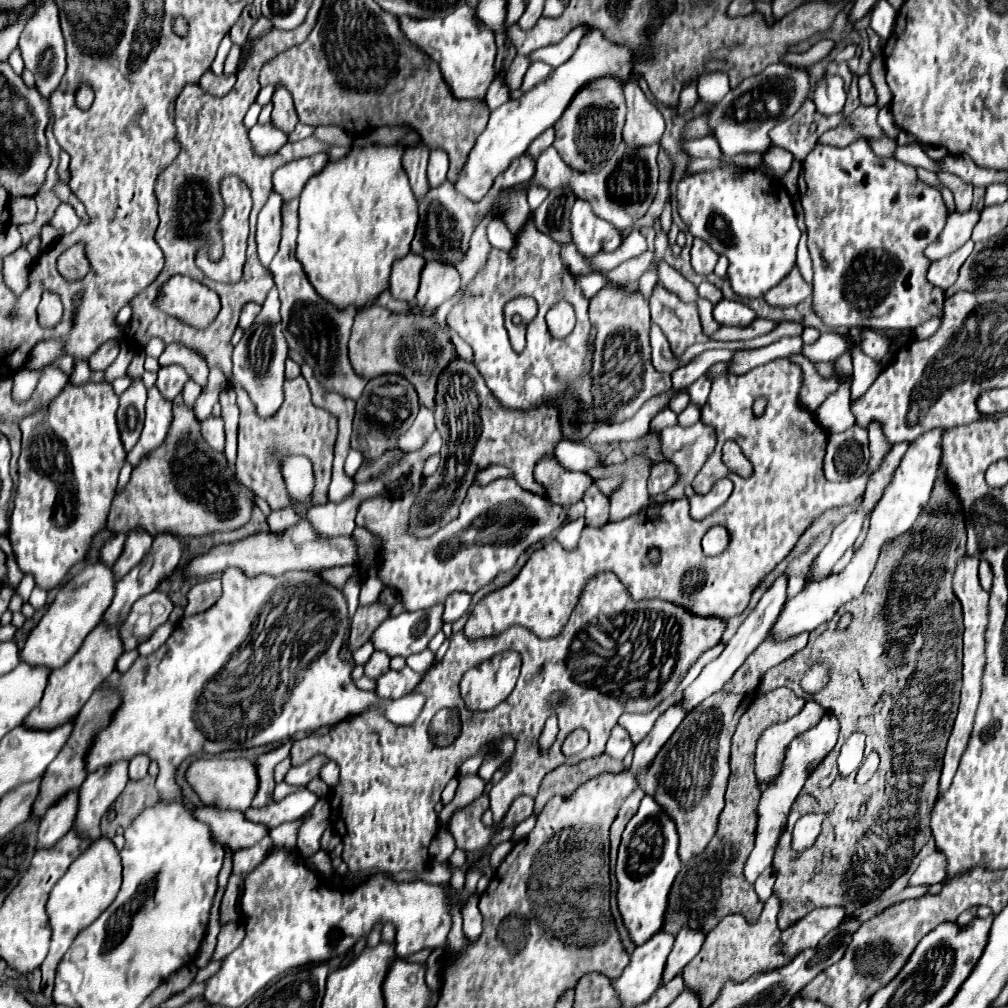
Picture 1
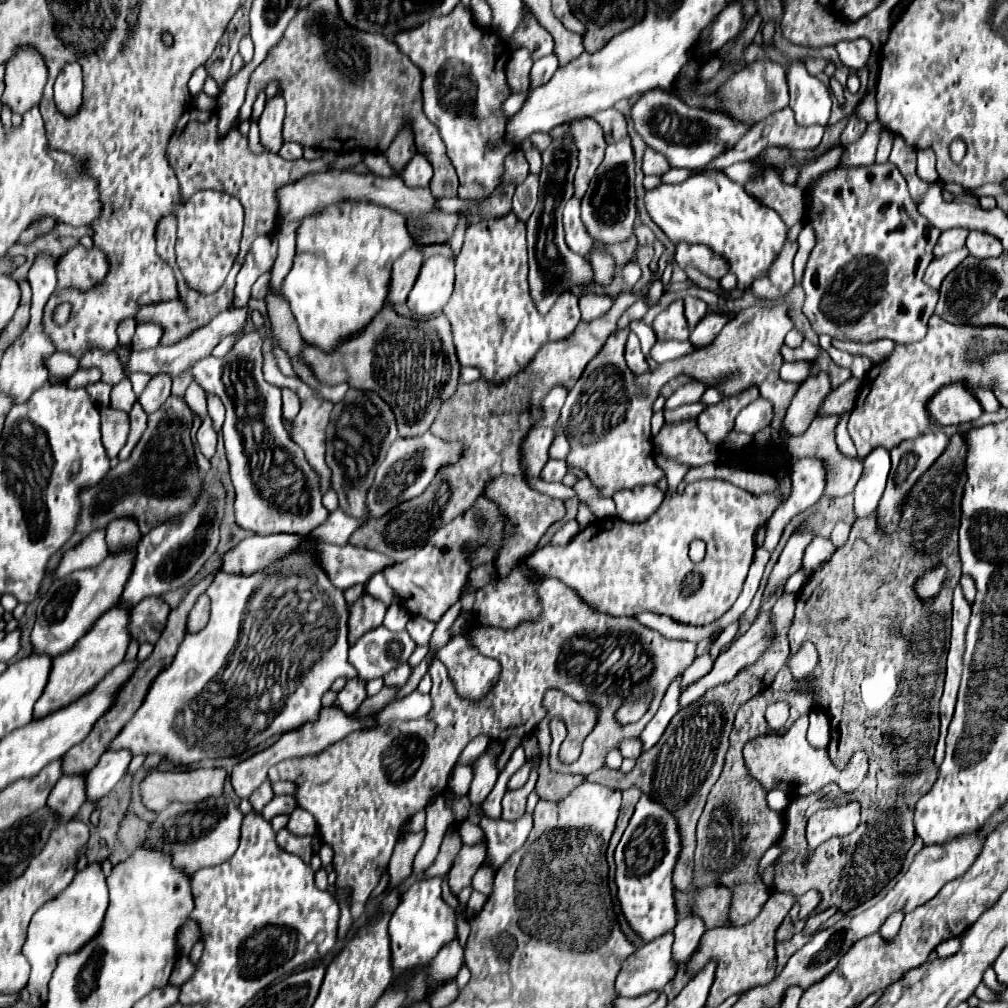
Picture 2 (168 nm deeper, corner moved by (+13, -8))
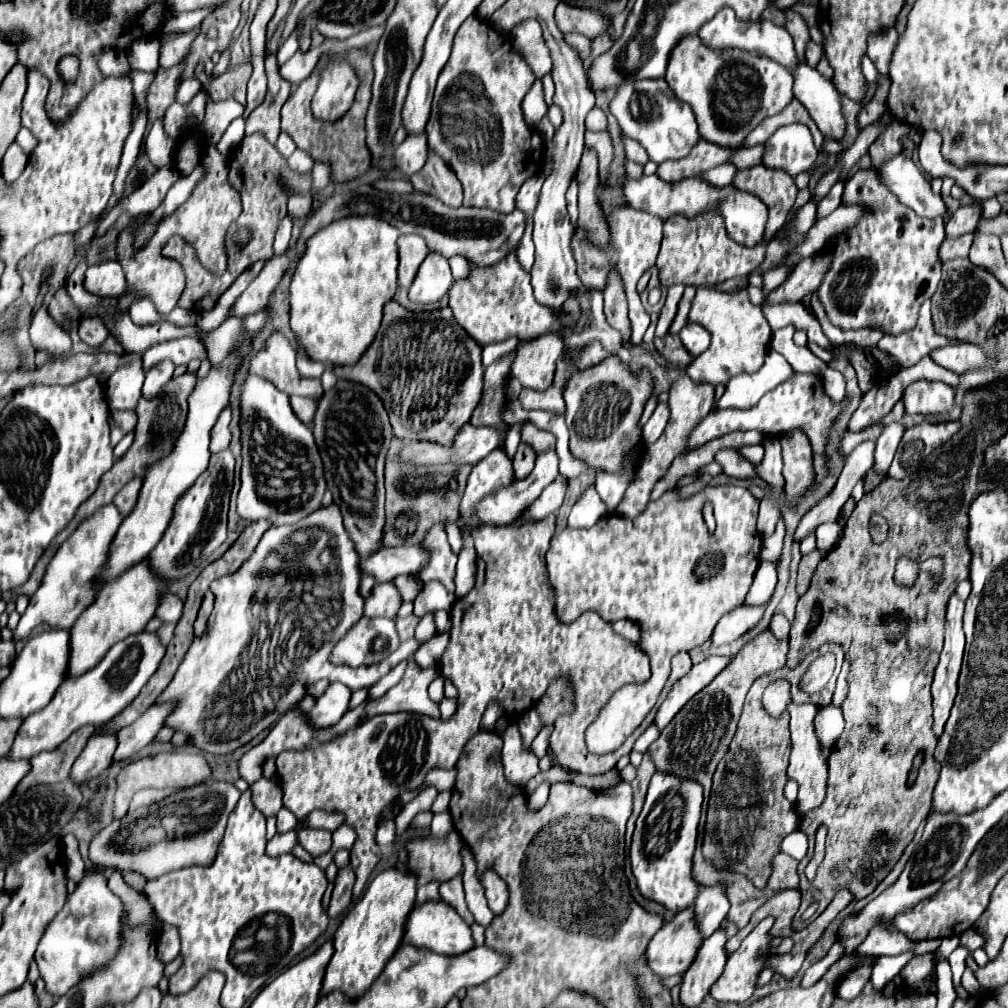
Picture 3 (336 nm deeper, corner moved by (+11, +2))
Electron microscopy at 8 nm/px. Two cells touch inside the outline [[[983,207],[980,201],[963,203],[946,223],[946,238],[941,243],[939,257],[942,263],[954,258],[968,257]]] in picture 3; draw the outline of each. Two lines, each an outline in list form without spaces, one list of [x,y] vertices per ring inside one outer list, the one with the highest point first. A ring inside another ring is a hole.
[[[980,201],[963,203],[946,223],[946,237],[957,238],[973,231],[977,232],[982,212]]]
[[[973,231],[973,233],[967,233],[957,238],[946,237],[939,249],[939,257],[942,263],[954,258],[968,257],[976,233],[976,231]]]

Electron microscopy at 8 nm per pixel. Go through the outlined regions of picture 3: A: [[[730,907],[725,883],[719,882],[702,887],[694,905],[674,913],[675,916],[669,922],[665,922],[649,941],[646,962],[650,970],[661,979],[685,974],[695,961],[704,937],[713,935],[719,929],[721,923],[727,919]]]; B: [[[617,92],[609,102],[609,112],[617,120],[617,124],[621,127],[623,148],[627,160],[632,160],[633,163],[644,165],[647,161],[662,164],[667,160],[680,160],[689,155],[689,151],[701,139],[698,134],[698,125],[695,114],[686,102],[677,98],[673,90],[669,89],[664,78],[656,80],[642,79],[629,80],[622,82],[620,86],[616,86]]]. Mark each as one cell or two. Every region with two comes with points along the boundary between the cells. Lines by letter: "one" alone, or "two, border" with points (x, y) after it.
A: two, border (693, 906), (697, 925), (704, 936)
B: two, border (623, 135), (635, 140), (644, 150), (649, 160)

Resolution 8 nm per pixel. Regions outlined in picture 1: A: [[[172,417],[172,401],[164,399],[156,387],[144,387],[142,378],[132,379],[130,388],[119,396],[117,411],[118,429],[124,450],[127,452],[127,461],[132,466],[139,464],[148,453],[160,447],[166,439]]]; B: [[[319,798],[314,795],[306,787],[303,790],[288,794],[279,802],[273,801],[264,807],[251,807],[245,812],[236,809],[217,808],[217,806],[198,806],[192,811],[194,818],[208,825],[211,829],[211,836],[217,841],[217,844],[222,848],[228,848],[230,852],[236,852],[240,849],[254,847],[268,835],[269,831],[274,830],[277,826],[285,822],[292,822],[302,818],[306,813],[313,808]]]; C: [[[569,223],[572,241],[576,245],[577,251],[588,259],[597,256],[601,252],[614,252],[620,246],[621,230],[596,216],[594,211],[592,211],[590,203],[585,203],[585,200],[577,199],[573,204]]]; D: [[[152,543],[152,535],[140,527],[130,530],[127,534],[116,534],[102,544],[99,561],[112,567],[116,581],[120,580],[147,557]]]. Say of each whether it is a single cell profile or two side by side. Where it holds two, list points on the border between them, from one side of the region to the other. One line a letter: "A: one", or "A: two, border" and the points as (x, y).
A: two, border (147, 389), (143, 426), (136, 443), (127, 453)
B: two, border (245, 812), (244, 815), (250, 821), (262, 823), (269, 830)
C: one
D: two, border (127, 534), (123, 549), (112, 567)

